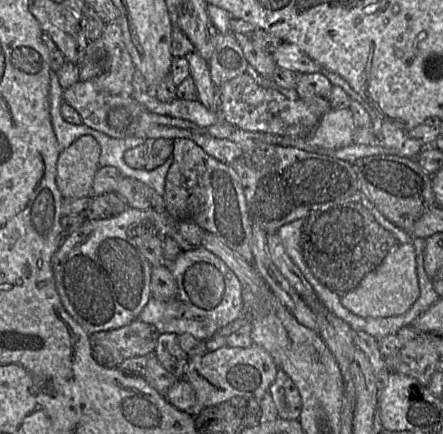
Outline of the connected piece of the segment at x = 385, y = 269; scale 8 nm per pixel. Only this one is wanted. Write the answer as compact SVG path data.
M412 243L399 244L353 290L341 296L341 304L362 317L390 317L406 312L420 294L416 253Z

